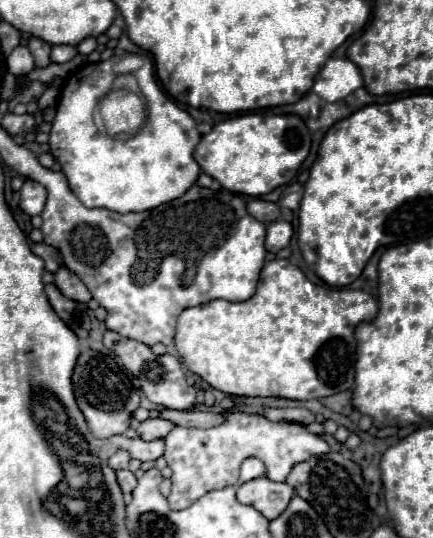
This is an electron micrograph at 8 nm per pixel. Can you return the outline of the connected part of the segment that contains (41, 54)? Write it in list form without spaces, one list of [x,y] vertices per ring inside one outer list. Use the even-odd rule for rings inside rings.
[[[30,38],[28,42],[28,50],[32,52],[34,60],[36,60],[36,68],[46,68],[50,64],[50,50],[52,46],[40,38]]]

